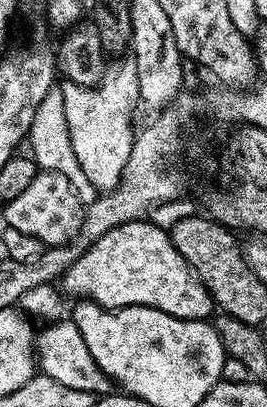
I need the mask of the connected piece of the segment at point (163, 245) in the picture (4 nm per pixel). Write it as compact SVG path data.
M135 222L133 224L118 224L116 230L104 234L102 240L86 250L78 263L70 267L69 272L61 277L60 288L67 297L78 300L92 300L103 306L129 306L145 304L173 314L181 320L206 320L215 315L215 302L202 285L202 280L192 269L190 263L174 248L170 233L158 224L150 222Z

